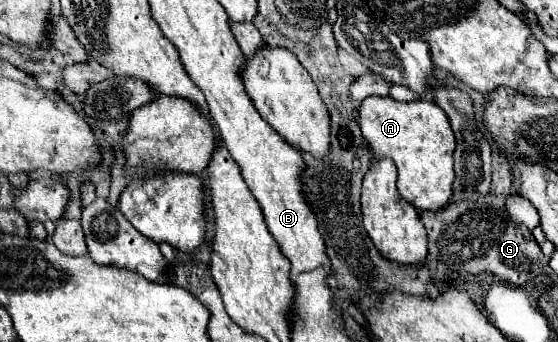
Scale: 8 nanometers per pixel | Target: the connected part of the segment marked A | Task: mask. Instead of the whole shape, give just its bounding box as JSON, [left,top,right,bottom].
[360,96,456,210]

